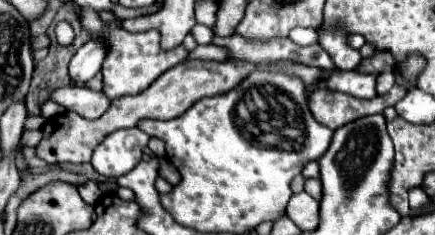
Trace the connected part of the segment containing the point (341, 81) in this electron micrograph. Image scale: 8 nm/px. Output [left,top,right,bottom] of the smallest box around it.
[326,72,376,98]

